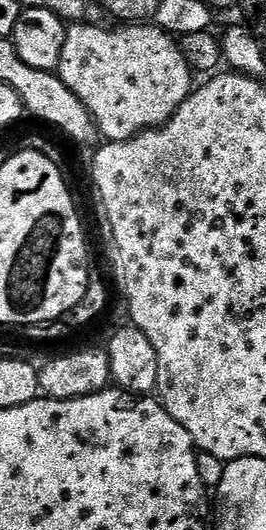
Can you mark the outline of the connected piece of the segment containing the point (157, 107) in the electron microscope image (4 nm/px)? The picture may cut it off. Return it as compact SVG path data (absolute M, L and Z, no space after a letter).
M77 22L69 25L66 32L66 44L62 44L62 56L60 57L58 73L62 84L66 84L66 88L70 88L70 92L74 92L78 96L78 100L82 100L84 107L92 113L92 119L96 122L97 131L109 142L125 142L134 135L141 134L143 130L155 130L157 126L163 126L164 123L171 120L174 112L187 100L194 89L194 81L192 82L194 71L186 64L177 39L173 35L167 34L165 30L159 30L155 24L120 24L115 28L117 30L111 30L108 24L94 22Z

